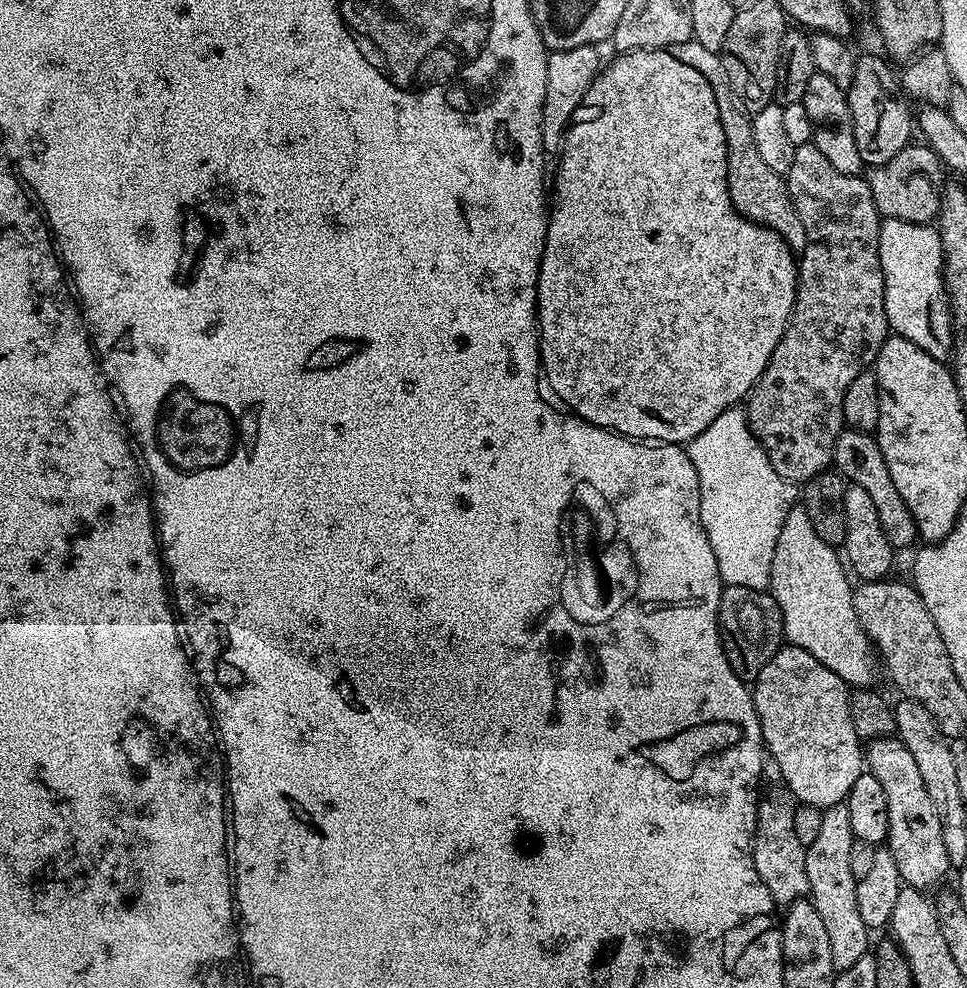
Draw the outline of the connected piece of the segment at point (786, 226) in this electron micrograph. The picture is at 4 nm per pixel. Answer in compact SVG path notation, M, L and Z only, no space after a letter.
M728 132L726 148L727 188L732 205L748 220L774 229L790 245L793 253L803 253L806 230L789 196L787 181L763 161L757 149L754 132Z

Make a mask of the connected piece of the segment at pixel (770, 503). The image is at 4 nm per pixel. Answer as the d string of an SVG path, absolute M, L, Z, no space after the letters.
M733 406L722 410L722 414L718 414L718 418L714 418L706 430L702 430L702 434L688 441L686 451L690 462L694 462L694 470L698 470L700 517L706 538L710 538L714 558L718 558L720 579L727 586L750 586L750 590L765 591L771 582L771 566L778 536L788 513L798 500L797 489L791 480L784 480L782 474L770 466L766 450L748 427L748 413L743 407Z

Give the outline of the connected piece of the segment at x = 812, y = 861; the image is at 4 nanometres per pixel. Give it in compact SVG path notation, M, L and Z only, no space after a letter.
M847 803L835 804L822 811L822 826L814 842L806 846L806 878L814 910L818 910L830 938L830 954L837 972L854 966L858 958L869 955L870 929L858 914L856 879L850 874L850 846L853 842L850 830L850 810Z

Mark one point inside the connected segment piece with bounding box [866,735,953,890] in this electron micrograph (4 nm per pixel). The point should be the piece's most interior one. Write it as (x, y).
(915, 837)

